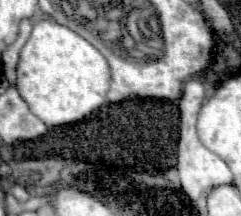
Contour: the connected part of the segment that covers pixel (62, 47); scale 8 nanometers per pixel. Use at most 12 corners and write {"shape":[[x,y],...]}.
{"shape":[[52,18],[34,24],[18,92],[46,126],[104,104],[110,66]]}

